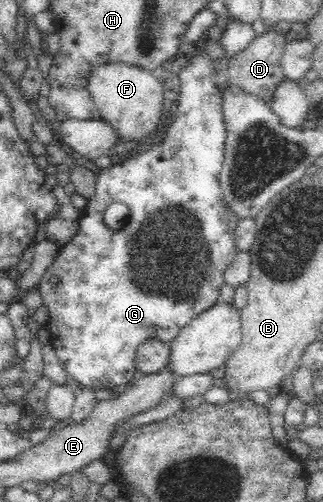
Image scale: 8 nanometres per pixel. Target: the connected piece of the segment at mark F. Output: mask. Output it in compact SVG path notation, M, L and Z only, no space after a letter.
M123 62L98 64L86 78L86 88L98 107L101 120L116 129L121 138L139 140L152 134L160 124L160 112L167 102L161 78L156 78L141 66Z

